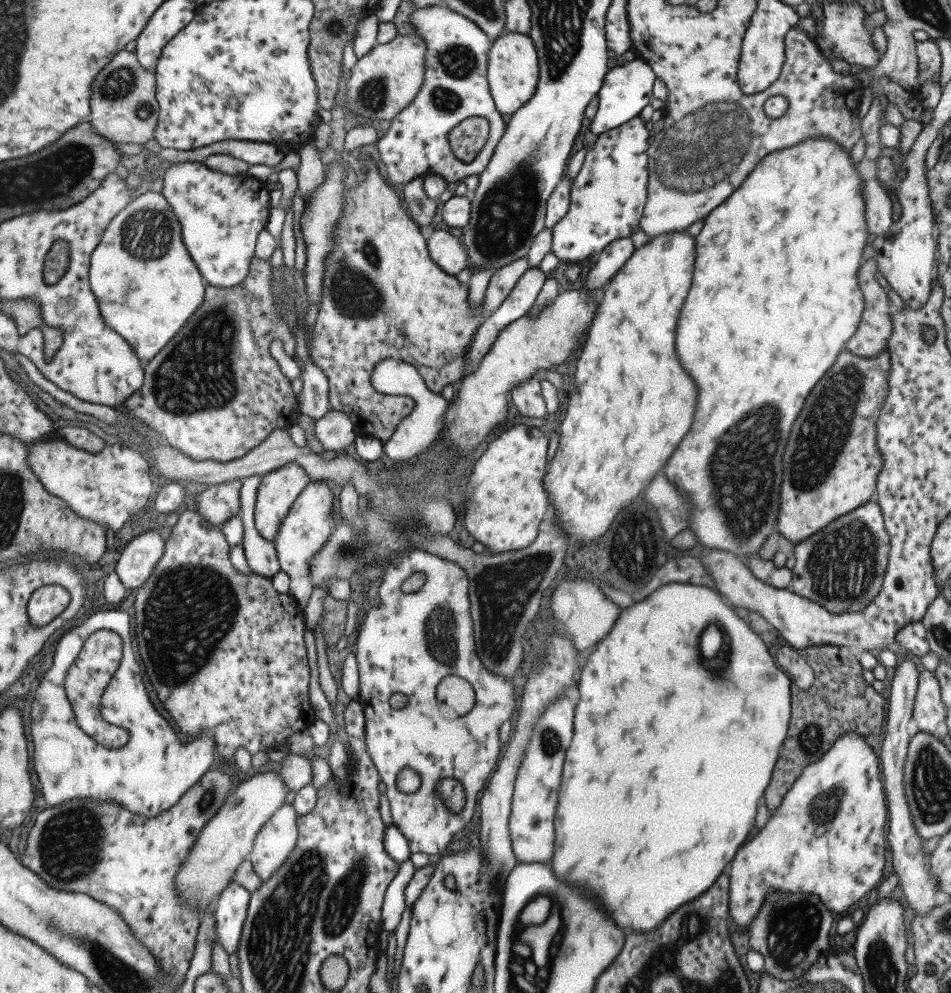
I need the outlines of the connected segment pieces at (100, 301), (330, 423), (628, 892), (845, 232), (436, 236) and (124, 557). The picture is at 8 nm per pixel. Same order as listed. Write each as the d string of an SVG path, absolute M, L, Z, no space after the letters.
M146 192L120 211L90 256L89 283L104 322L146 362L203 304L206 288L202 278L184 246L176 214L158 192Z
M332 408L322 418L315 420L314 432L323 450L334 450L338 454L354 442L357 435L350 417Z
M677 582L654 588L648 597L620 611L614 628L610 629L606 638L596 644L594 652L590 654L588 664L582 670L578 688L580 700L576 704L574 740L566 752L563 764L562 785L554 820L554 854L549 862L558 879L564 878L574 882L574 887L580 884L592 890L592 894L602 900L606 913L610 912L610 916L620 924L618 927L642 932L656 930L676 908L704 894L716 882L726 864L731 862L744 840L748 838L750 830L754 828L758 800L765 796L774 772L774 764L780 756L778 748L782 748L786 740L791 697L796 690L791 678L778 668L774 656L769 653L762 638L738 616L734 606L720 592L704 585Z
M818 135L804 139L796 145L774 151L764 157L744 180L744 183L720 206L717 206L704 218L704 228L695 237L696 262L692 272L692 284L680 314L676 328L676 353L682 367L696 381L698 402L696 416L690 432L679 442L665 466L665 474L678 490L694 504L690 504L688 529L694 531L700 549L720 549L734 553L744 559L750 553L756 553L768 539L768 535L777 529L780 512L780 482L782 482L782 454L790 436L792 422L802 410L804 398L818 384L818 380L836 362L836 357L846 349L847 342L855 335L864 312L864 296L858 283L858 270L864 263L862 254L869 236L866 222L866 202L863 196L863 179L857 164L850 159L850 153L836 143L832 137Z
M444 230L434 231L427 240L427 249L431 259L446 274L457 276L464 268L471 267L465 245L460 238L448 234Z
M149 529L144 533L132 537L115 566L116 574L122 584L129 590L140 588L158 559L162 557L165 549L165 542L160 536L159 529Z

